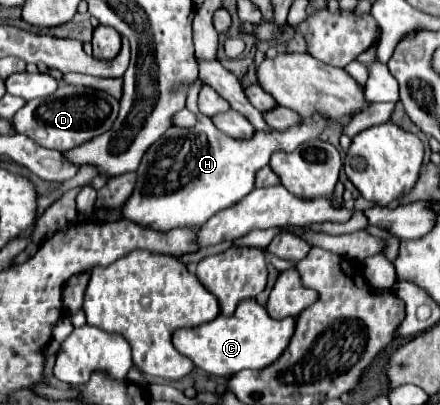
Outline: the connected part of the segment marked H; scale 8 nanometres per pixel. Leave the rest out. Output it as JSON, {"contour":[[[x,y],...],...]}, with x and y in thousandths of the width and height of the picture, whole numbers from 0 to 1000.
{"contour":[[[439,200],[425,220],[423,267],[448,279],[448,309],[434,319],[384,319],[320,393],[311,417],[311,452],[298,486],[275,511],[275,531],[320,560],[348,565],[357,575],[384,575],[389,565],[439,565],[461,556],[489,526],[534,506],[580,462],[580,427],[611,407],[616,378],[630,368],[666,373],[675,358],[716,343],[743,294],[711,284],[689,299],[689,309],[661,314],[648,328],[593,328],[584,323],[575,343],[543,348],[507,333],[475,289],[457,284],[450,269],[452,220],[461,200]]]}

